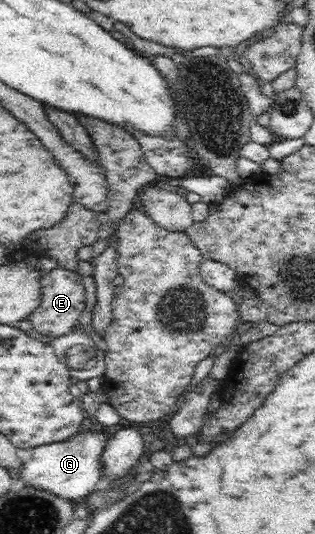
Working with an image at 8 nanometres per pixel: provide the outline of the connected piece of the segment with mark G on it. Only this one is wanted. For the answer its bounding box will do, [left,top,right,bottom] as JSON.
[18,432,108,499]

